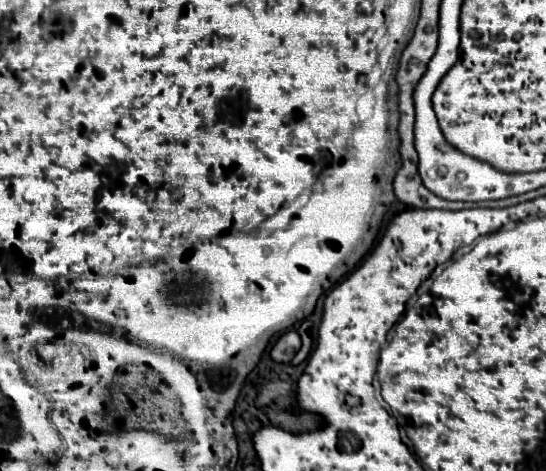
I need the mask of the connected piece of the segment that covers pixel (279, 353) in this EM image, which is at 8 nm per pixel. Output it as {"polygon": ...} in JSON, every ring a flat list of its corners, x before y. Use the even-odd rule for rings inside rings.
{"polygon":[[290,330,290,332,284,332,278,342,274,344,270,356,272,360,276,362,290,362,294,358,294,354,300,350,302,346,302,340,300,340,300,334,296,330]]}

